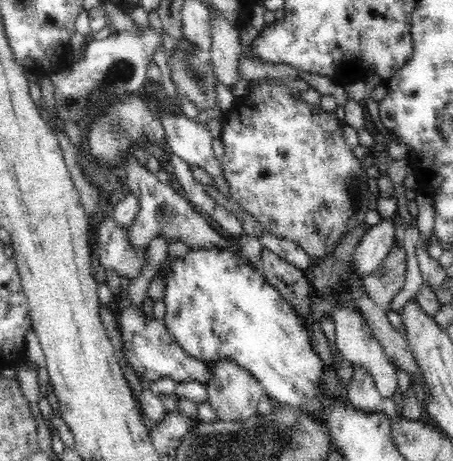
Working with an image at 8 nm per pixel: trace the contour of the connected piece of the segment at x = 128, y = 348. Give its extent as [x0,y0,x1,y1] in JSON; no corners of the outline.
[110,285,212,386]

